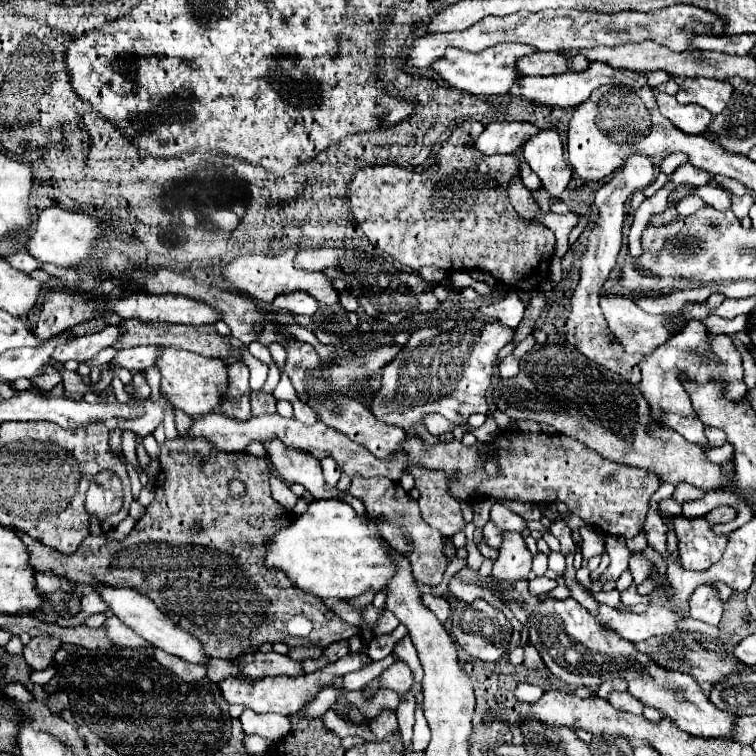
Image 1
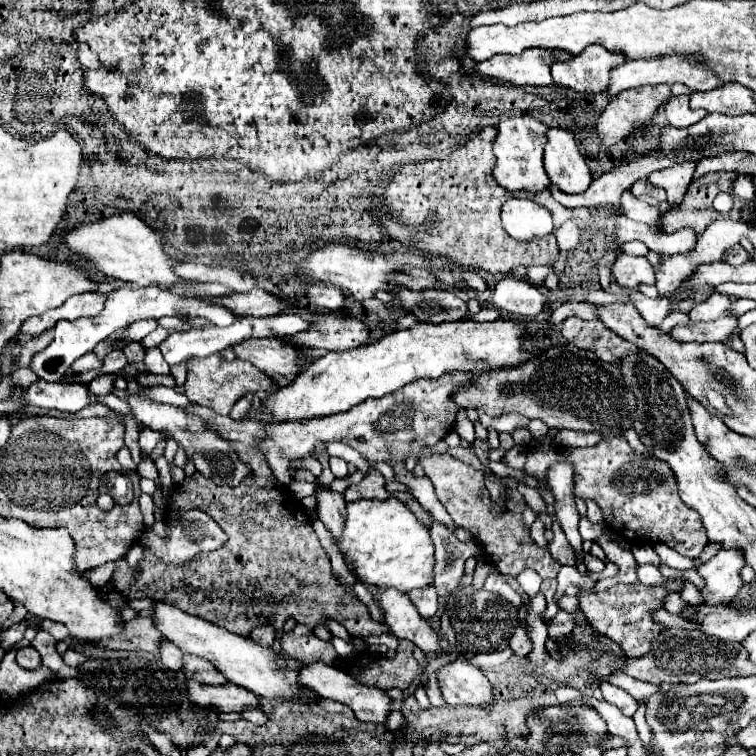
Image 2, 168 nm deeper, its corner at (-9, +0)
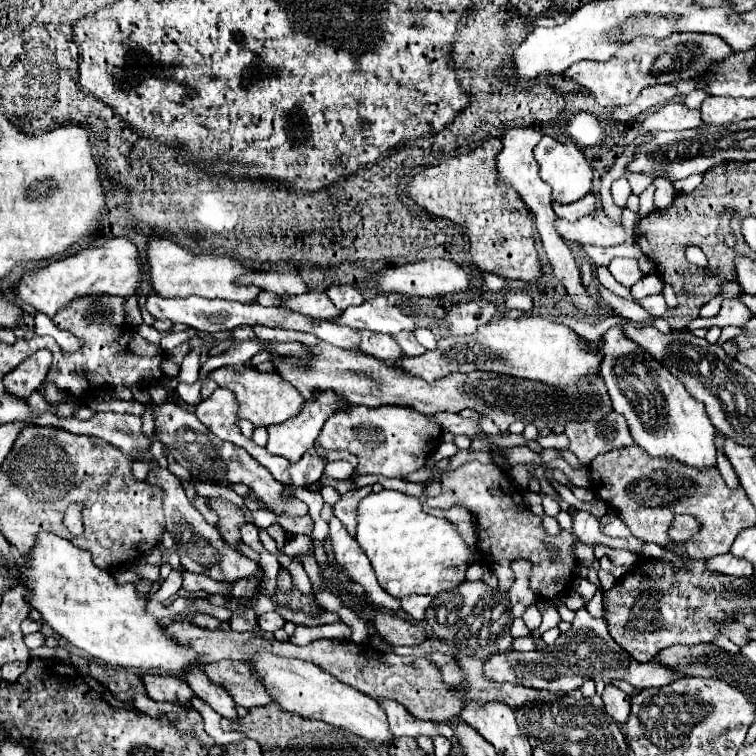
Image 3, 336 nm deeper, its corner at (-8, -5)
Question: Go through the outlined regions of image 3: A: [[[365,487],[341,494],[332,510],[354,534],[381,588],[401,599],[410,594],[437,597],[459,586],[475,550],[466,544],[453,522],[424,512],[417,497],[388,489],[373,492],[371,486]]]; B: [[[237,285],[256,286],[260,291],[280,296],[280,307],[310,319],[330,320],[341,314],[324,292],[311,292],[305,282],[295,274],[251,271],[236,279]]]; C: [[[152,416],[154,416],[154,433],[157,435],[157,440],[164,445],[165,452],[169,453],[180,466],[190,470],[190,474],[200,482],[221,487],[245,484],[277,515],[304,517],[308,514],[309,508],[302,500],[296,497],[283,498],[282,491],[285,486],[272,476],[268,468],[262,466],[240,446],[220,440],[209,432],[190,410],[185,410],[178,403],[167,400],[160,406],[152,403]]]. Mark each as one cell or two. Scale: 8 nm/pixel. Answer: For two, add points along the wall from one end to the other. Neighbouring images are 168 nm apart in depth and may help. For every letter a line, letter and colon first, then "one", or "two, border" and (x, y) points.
A: two, border (372, 492), (370, 491), (356, 506), (354, 533)
B: two, border (309, 291), (296, 295), (280, 296)
C: one

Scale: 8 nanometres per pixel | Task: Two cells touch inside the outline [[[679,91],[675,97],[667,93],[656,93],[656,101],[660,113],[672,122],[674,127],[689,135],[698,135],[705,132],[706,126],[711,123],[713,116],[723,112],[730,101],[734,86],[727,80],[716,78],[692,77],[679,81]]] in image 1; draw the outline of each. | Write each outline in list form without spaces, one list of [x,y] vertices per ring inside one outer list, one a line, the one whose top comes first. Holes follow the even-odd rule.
[[[706,77],[684,79],[679,81],[679,86],[680,89],[675,95],[678,103],[700,105],[712,113],[712,116],[723,112],[734,89],[727,80]]]
[[[667,93],[655,94],[658,110],[672,122],[674,127],[689,135],[705,132],[706,126],[713,120],[712,113],[696,104],[680,104],[676,98]]]

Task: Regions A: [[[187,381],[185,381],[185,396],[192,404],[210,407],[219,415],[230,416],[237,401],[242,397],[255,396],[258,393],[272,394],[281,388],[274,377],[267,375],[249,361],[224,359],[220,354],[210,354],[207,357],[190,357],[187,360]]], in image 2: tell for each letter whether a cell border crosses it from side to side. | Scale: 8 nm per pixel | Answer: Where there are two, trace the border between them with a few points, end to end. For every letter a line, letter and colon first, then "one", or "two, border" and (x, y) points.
A: one

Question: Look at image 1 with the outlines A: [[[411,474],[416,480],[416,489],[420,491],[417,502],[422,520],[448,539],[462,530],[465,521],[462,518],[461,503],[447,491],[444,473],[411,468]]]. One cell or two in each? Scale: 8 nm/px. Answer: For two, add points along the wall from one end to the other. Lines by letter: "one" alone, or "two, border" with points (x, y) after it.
A: one

